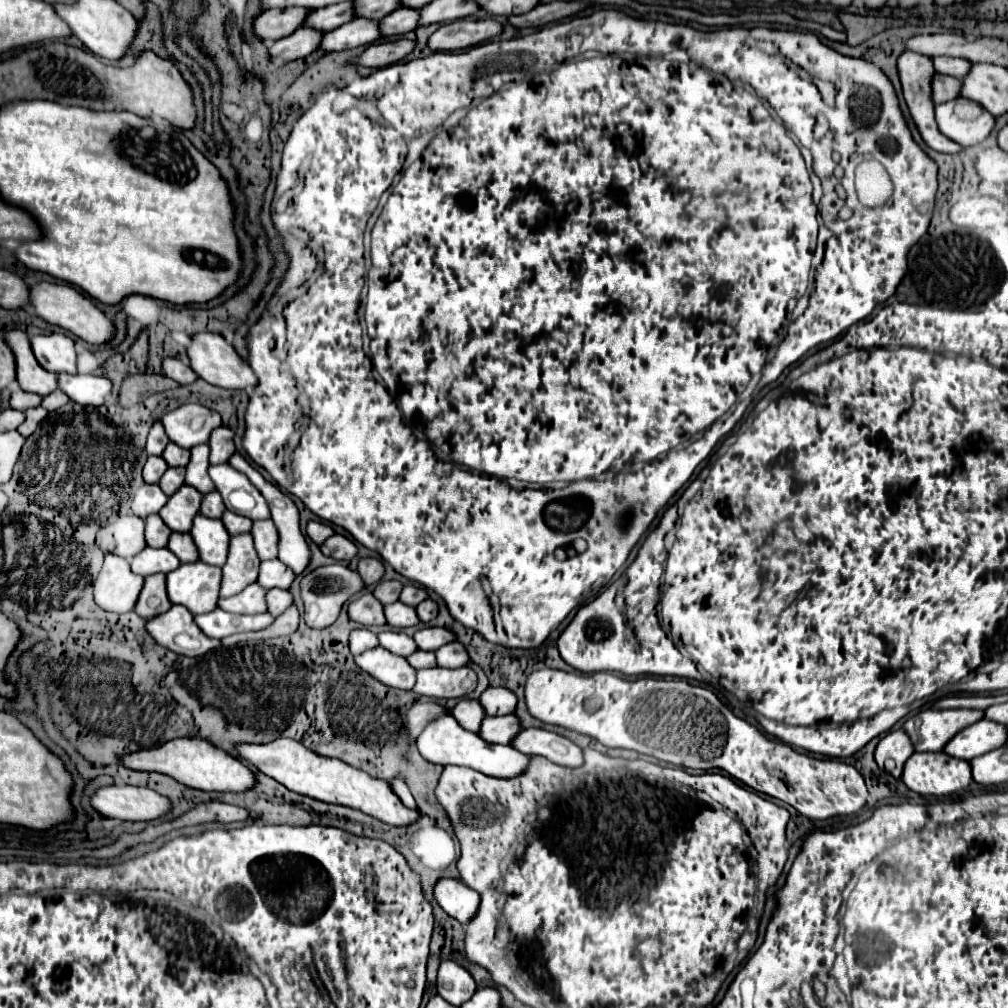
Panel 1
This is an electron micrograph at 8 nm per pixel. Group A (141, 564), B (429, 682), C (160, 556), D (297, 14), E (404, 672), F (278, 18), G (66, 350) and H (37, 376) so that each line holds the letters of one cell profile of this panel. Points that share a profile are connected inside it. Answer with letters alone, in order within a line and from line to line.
A C
B
D F
E
G
H

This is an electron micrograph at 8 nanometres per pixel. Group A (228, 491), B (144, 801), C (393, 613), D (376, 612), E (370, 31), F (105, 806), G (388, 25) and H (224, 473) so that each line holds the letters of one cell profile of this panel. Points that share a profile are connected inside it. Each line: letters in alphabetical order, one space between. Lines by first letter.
A H
B F
C
D
E
G

